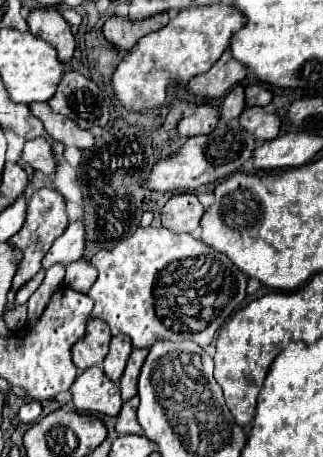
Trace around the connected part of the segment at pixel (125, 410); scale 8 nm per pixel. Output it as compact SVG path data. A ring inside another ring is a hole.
M132 397L130 401L126 401L120 409L120 415L118 415L118 421L116 421L116 431L118 435L126 435L126 433L132 433L132 435L142 435L142 427L136 419L136 407L138 407L138 399Z

